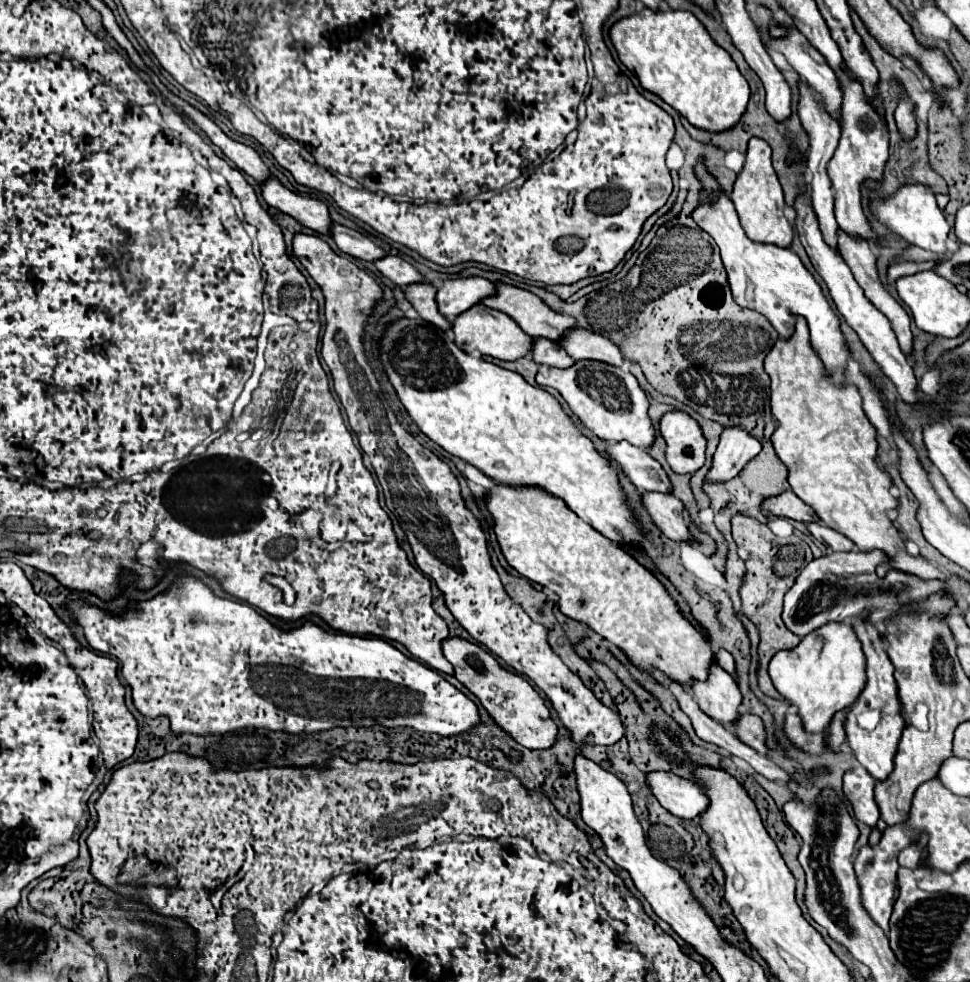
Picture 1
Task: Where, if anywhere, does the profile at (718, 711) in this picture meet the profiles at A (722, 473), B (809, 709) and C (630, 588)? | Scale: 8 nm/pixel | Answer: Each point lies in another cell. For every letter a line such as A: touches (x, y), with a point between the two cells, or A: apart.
A: apart
B: apart
C: touches (700, 678)

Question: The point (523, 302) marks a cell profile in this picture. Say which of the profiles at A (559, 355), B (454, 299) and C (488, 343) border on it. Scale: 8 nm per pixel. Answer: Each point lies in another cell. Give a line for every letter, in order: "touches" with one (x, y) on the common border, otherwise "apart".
A: touches (545, 338)
B: touches (490, 294)
C: touches (509, 316)

